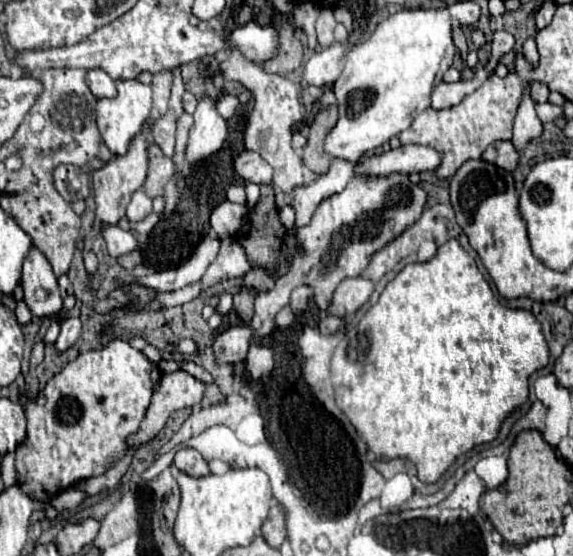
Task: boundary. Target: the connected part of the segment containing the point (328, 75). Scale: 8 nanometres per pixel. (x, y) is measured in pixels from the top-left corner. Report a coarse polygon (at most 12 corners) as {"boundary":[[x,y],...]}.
{"boundary":[[344,46],[314,52],[302,88],[330,86],[344,66]]}

